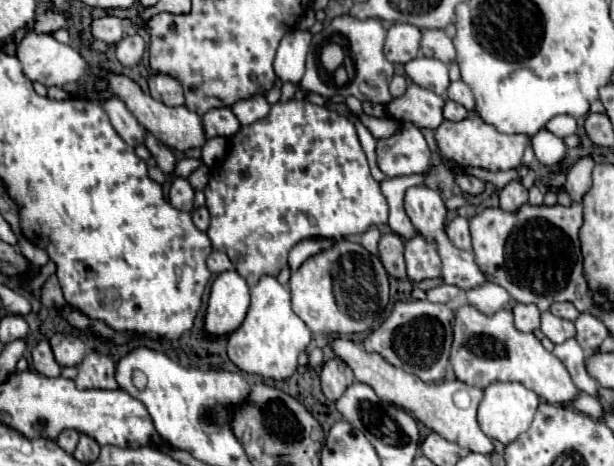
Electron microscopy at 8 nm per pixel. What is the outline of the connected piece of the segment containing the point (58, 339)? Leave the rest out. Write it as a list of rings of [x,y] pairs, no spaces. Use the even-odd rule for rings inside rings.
[[[56,333],[50,339],[50,345],[60,367],[76,367],[86,355],[86,345],[74,335]]]

